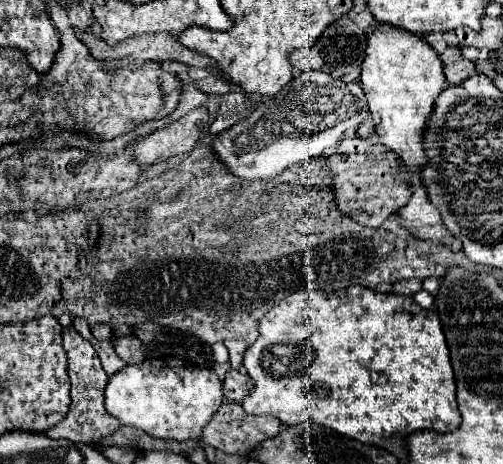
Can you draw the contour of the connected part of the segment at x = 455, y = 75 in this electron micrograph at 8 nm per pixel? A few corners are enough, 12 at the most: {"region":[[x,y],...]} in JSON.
{"region":[[460,47],[440,55],[448,85],[476,75],[474,63],[462,57]]}

